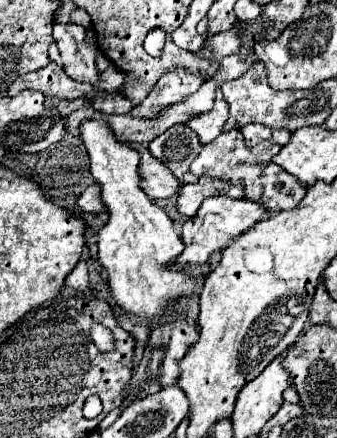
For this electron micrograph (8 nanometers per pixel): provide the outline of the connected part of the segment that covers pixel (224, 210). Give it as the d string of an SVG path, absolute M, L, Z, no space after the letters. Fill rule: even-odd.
M226 195L220 197L208 197L198 213L188 219L182 225L182 241L184 241L184 251L174 259L178 265L192 265L192 263L204 263L210 253L226 249L238 235L242 235L246 229L250 229L256 221L266 219L268 213L264 211L262 205L248 201L248 199L230 199Z

